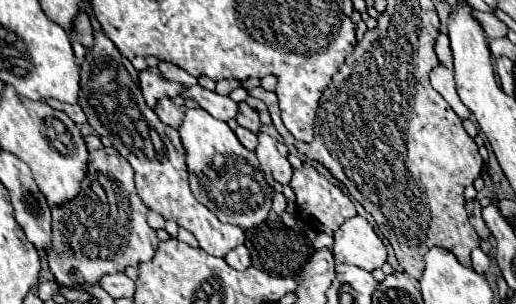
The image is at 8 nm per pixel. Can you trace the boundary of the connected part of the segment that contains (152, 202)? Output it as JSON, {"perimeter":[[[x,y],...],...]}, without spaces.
{"perimeter":[[[93,31],[93,47],[87,49],[81,61],[79,105],[87,115],[87,123],[101,137],[107,137],[111,145],[131,163],[135,171],[137,193],[151,211],[157,211],[161,217],[171,219],[179,227],[191,231],[197,237],[199,247],[209,255],[225,257],[233,247],[245,243],[245,231],[239,225],[227,225],[219,221],[215,213],[195,199],[189,187],[185,147],[179,131],[159,121],[153,109],[147,107],[139,81],[133,73],[129,73],[131,71],[121,71],[121,53],[115,43],[103,31]]]}

